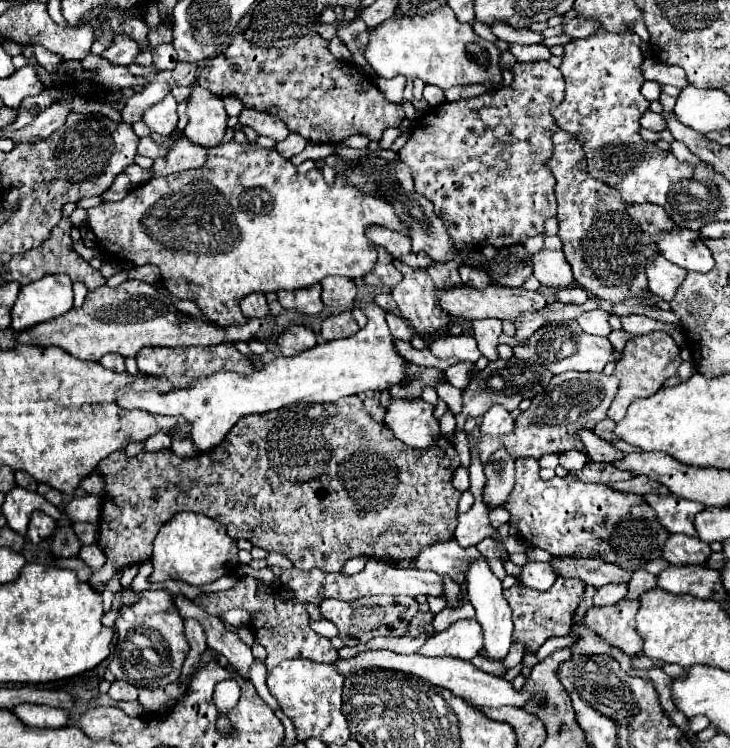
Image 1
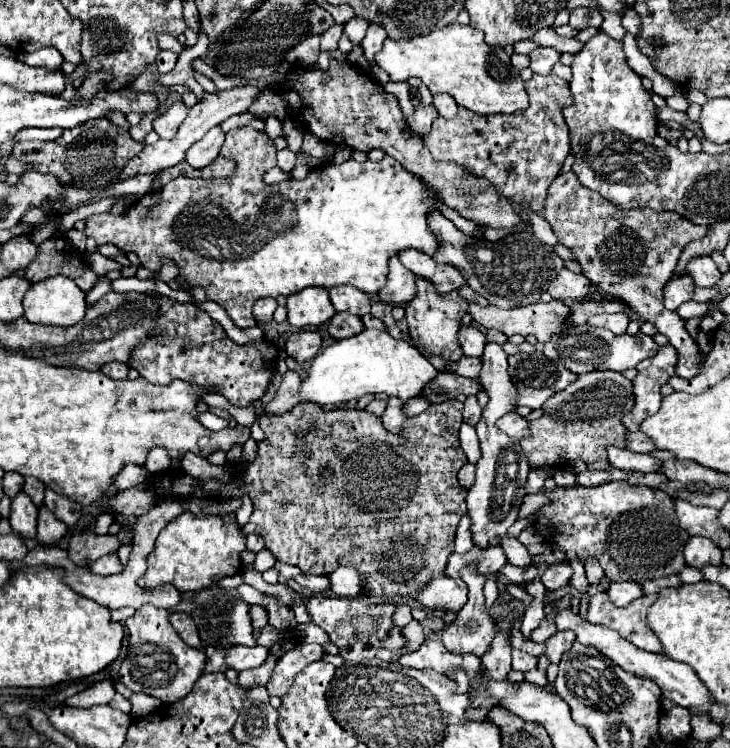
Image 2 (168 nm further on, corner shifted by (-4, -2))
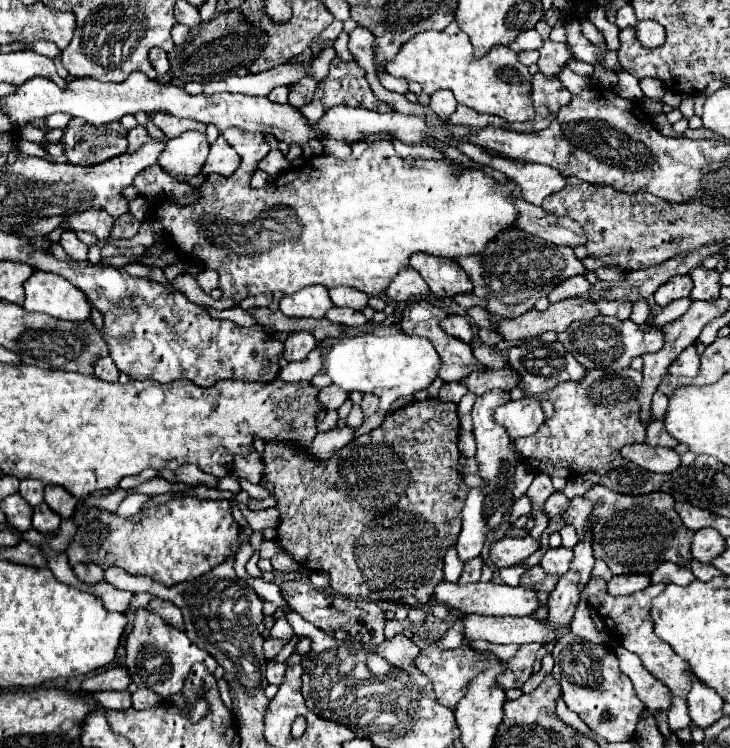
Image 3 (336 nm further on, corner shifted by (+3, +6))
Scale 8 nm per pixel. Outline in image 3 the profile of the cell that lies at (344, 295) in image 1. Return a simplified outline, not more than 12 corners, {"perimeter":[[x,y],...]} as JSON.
{"perimeter":[[329,288],[335,306],[363,310],[369,300],[357,288]]}

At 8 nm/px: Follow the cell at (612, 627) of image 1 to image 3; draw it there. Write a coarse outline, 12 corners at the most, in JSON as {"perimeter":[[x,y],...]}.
{"perimeter":[[591,578],[581,598],[607,632],[673,692],[669,728],[691,726],[687,662],[653,632],[665,584],[609,596]]}

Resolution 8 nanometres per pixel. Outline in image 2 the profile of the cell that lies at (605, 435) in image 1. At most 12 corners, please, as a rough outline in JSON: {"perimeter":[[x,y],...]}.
{"perimeter":[[628,432],[628,450],[654,452],[644,432]]}

